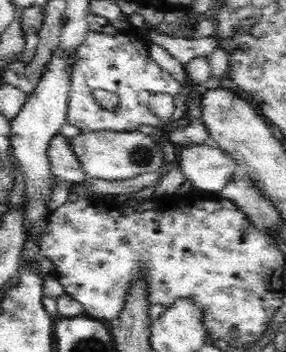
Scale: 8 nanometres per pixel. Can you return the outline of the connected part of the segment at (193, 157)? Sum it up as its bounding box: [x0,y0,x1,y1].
[179,145,236,196]

